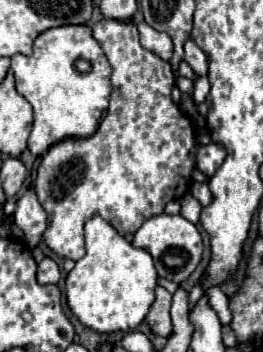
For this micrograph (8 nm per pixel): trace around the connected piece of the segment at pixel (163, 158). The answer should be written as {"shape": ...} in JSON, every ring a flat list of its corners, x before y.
{"shape":[[103,19,99,23,93,25,93,37,97,39,97,43,103,47,109,63,113,65,113,75,111,75,111,83,113,83,113,91,111,91,111,103,109,103,109,109,107,109,107,115,101,119,99,123,99,129,91,135,91,137,67,137,65,141,53,145,41,159,41,165,39,165,39,171,37,171,37,197,43,205,43,209,47,211,47,217,49,217,49,225,47,225,47,231,43,233,43,239,47,243,47,247,63,257,63,259,81,259,85,255,85,239,83,239,83,225,87,219,91,219,93,215,101,215,105,221,109,221,123,237,133,237,133,233,151,217,155,215,161,215,165,205,177,197,177,191,181,187,181,195,185,195,189,191,189,185,191,185,191,175,193,175,193,169,197,167,197,149,199,149,199,143,195,139,195,133,193,133,193,127,191,127,191,121,179,111,179,107,173,103,171,99,171,89,175,85,173,81,173,71,171,71,171,65,169,61,163,61,159,55,155,55,153,51,141,47,139,43,139,31,133,23,121,23,121,21,113,21,113,19]]}

